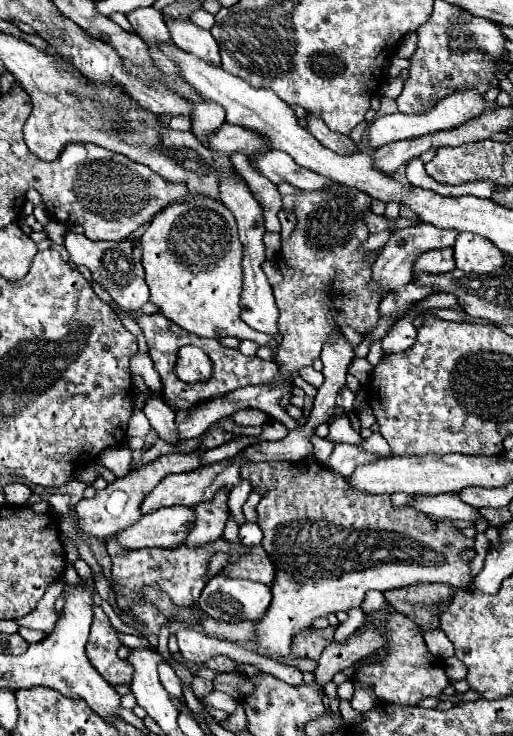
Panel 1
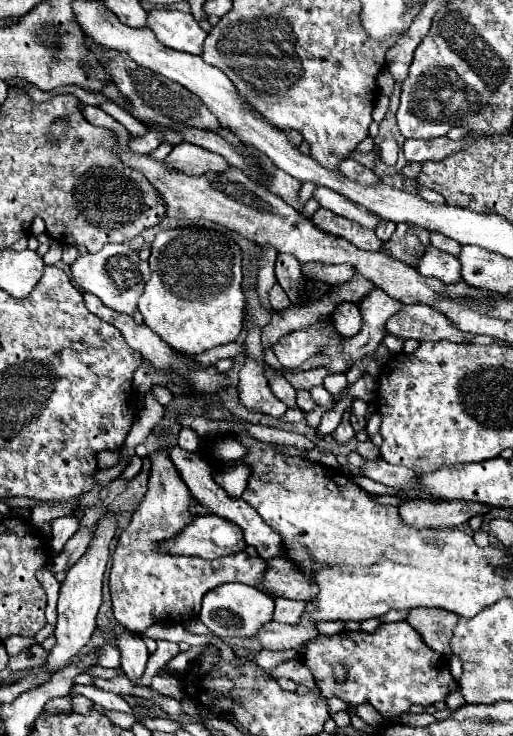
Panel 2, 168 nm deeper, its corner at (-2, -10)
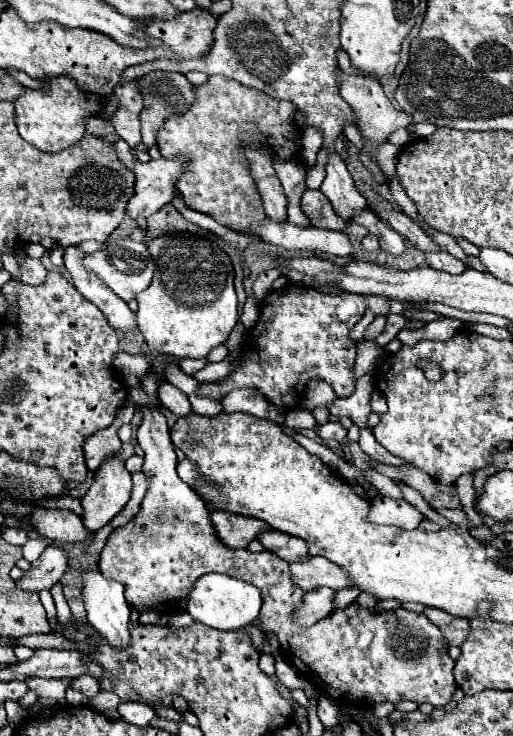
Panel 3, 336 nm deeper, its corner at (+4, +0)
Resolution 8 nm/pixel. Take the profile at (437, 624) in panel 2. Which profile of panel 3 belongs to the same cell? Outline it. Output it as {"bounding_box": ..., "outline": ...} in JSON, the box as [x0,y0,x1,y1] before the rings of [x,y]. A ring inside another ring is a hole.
{"bounding_box":[424,608,468,646],"outline":[[[426,608],[424,614],[442,630],[442,634],[450,646],[460,646],[464,642],[464,638],[468,636],[468,620],[466,618],[450,616],[448,612],[438,610],[438,608]]]}

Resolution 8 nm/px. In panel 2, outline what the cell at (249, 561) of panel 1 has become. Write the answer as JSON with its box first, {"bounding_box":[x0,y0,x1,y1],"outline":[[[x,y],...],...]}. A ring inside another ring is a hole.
{"bounding_box":[262,556,318,602],"outline":[[[282,556],[270,558],[266,564],[268,566],[262,578],[262,586],[266,586],[266,590],[272,596],[306,602],[318,594],[318,588],[294,564],[290,564]]]}

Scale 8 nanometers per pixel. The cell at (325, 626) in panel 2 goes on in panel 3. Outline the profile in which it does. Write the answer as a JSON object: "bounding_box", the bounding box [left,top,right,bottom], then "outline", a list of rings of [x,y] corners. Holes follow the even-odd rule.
{"bounding_box":[336,588,360,606],"outline":[[[344,588],[336,594],[336,604],[344,604],[344,606],[350,606],[356,598],[358,598],[360,590],[358,588]]]}

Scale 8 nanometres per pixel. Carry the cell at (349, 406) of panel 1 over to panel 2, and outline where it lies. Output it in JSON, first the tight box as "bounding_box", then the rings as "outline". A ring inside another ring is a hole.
{"bounding_box":[332,420,354,442],"outline":[[[342,420],[340,426],[334,430],[332,436],[334,436],[338,442],[348,442],[348,440],[354,436],[354,430],[352,430],[352,426],[350,426],[348,420]]]}

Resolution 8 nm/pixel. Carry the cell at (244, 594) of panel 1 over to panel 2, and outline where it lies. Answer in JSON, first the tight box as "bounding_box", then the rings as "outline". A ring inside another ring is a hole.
{"bounding_box":[200,584,274,638],"outline":[[[222,584],[214,590],[210,590],[202,600],[200,620],[220,638],[232,638],[232,636],[254,636],[260,626],[272,620],[274,614],[274,600],[266,592],[260,592],[254,586],[246,584]]]}

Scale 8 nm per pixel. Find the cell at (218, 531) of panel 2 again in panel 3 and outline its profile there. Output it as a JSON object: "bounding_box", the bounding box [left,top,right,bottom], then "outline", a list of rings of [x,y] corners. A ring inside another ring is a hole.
{"bounding_box":[212,510,270,548],"outline":[[[218,510],[212,512],[212,524],[220,540],[230,548],[246,548],[254,538],[258,538],[258,534],[270,530],[268,524],[258,518],[244,518]]]}

